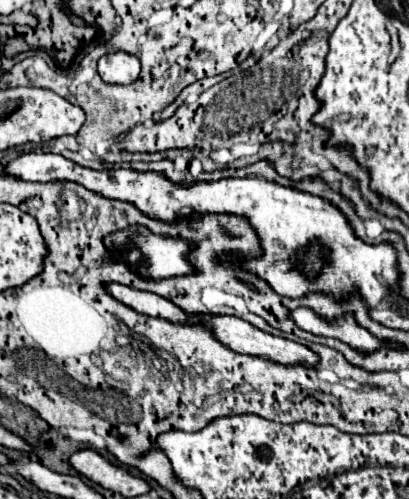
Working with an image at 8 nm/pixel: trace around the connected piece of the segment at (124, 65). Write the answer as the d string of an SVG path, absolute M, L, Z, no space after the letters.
M110 52L100 58L98 74L110 84L132 84L140 74L140 58L128 52Z

